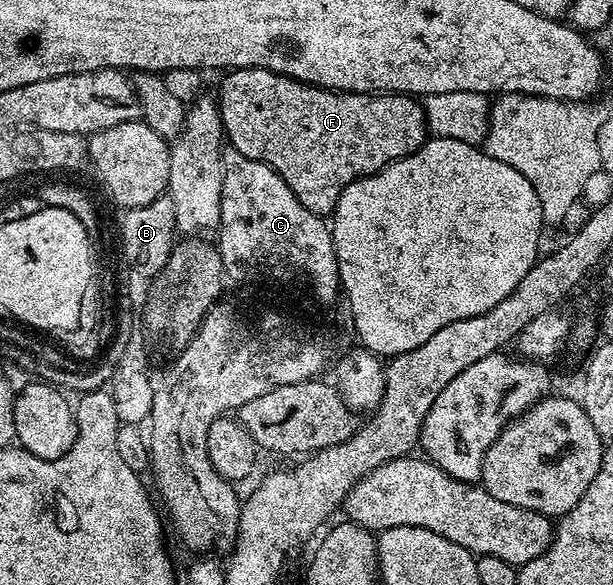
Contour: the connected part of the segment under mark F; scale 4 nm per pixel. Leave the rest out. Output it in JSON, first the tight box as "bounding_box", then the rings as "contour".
{"bounding_box":[218,69,430,218],"contour":[[[233,69],[225,72],[223,77],[224,82],[220,85],[220,93],[218,92],[218,104],[227,144],[235,152],[270,166],[286,183],[286,187],[290,187],[290,191],[294,191],[298,203],[302,203],[302,207],[306,207],[306,211],[317,213],[322,218],[327,218],[336,210],[338,199],[347,185],[354,183],[360,177],[369,177],[371,173],[377,173],[379,169],[386,168],[389,163],[396,161],[399,157],[410,156],[414,150],[419,149],[424,144],[430,133],[424,118],[423,104],[412,95],[403,93],[346,93],[331,89],[321,89],[319,85],[308,85],[304,81],[296,81],[292,77],[284,77],[281,73],[275,73],[269,69]]]}

